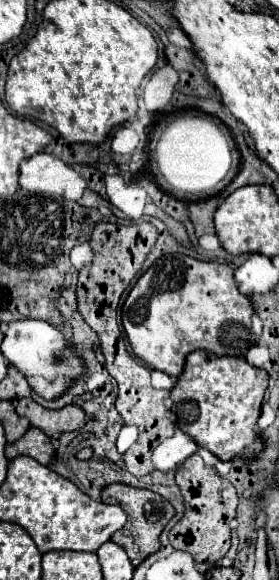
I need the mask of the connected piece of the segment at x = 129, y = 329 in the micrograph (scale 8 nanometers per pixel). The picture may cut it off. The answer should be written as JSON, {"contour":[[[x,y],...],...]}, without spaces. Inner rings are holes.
{"contour":[[[167,254],[137,280],[123,304],[123,328],[137,358],[149,368],[169,376],[179,376],[185,356],[193,350],[207,350],[217,356],[245,356],[255,346],[257,336],[251,330],[253,304],[239,292],[233,278],[233,268],[227,262],[201,262],[185,254]]]}

